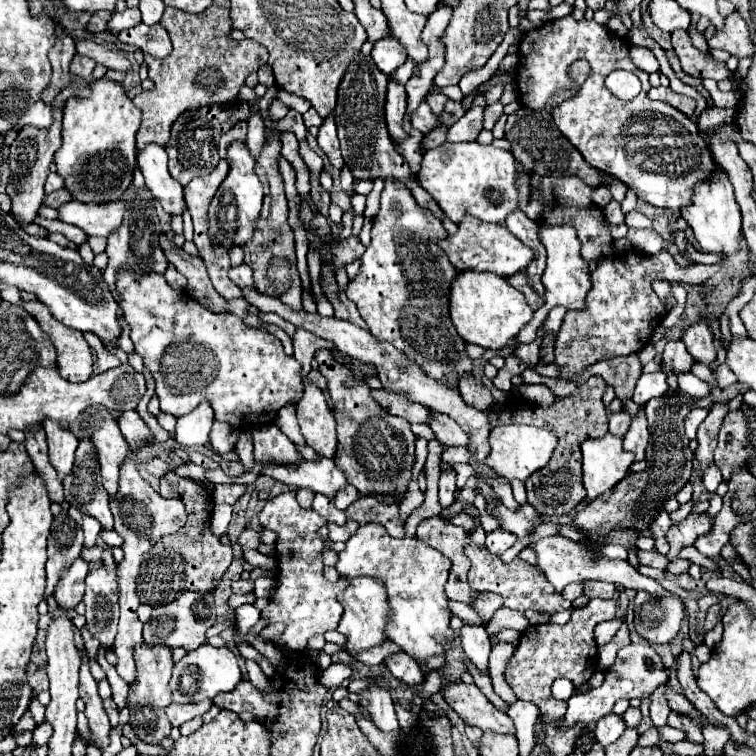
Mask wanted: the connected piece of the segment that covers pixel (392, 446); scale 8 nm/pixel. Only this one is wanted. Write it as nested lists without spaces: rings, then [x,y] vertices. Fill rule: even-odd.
[[[318,350],[316,354],[318,370],[332,384],[332,402],[338,424],[338,450],[334,456],[336,466],[346,474],[346,480],[364,496],[392,496],[398,502],[406,498],[408,486],[412,482],[412,468],[416,462],[414,442],[416,436],[404,418],[390,416],[378,402],[370,396],[370,388],[364,380],[356,380],[352,370],[338,364],[330,350]],[[352,380],[354,386],[344,386]]]

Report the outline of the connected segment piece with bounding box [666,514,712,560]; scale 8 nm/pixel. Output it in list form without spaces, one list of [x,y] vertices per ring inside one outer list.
[[[690,514],[678,526],[672,526],[666,534],[666,540],[670,544],[670,552],[666,554],[666,558],[674,560],[682,548],[694,546],[694,542],[700,536],[706,536],[710,532],[710,528],[712,528],[712,524],[706,514]]]

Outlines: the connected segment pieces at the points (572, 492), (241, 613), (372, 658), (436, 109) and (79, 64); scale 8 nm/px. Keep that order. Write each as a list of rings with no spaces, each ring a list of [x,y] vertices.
[[[590,376],[582,388],[568,398],[556,398],[556,402],[550,408],[540,408],[526,404],[520,394],[510,394],[510,400],[498,410],[490,414],[490,424],[538,424],[542,428],[552,430],[558,436],[558,446],[542,470],[534,472],[526,480],[526,494],[528,494],[528,504],[534,506],[534,510],[542,516],[562,516],[576,508],[586,492],[582,486],[582,454],[580,454],[580,444],[586,438],[602,438],[608,434],[608,416],[606,416],[606,406],[602,402],[602,394],[606,390],[606,382],[602,376]]]
[[[242,604],[242,606],[238,606],[234,610],[234,616],[236,616],[236,632],[238,632],[238,638],[248,644],[246,634],[250,634],[252,628],[256,626],[256,622],[260,620],[260,612],[252,604]]]
[[[387,640],[384,644],[376,646],[368,651],[360,652],[360,654],[358,654],[354,659],[371,667],[382,664],[390,654],[394,654],[394,652],[398,652],[400,650],[401,648],[398,645]]]
[[[436,92],[436,94],[428,94],[428,96],[426,96],[426,102],[430,104],[432,112],[434,112],[434,114],[438,114],[438,116],[442,114],[446,100],[448,100],[448,98],[446,98],[442,92]]]
[[[76,54],[72,58],[72,64],[70,64],[70,72],[84,78],[84,80],[92,80],[92,70],[94,68],[96,68],[96,62],[86,58],[86,56],[80,56],[80,54]]]

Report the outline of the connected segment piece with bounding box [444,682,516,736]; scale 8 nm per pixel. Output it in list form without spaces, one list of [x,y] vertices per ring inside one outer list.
[[[454,682],[444,690],[444,700],[450,708],[470,726],[480,728],[482,732],[496,732],[496,734],[514,734],[516,728],[506,712],[496,710],[490,700],[476,688],[476,684]]]

